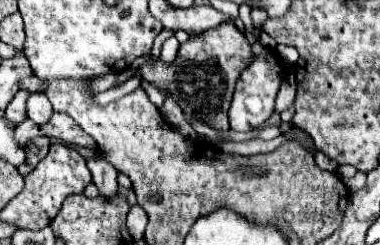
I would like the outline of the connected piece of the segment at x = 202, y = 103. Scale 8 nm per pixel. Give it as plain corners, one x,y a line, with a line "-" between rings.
226,22
202,32
198,38
186,44
180,44
174,64
166,66
160,60
154,64
144,64
140,68
140,74
144,76
144,80
156,84
158,88
170,88
172,98
180,104
186,118
206,120
206,124
214,130
230,130
228,108
234,84
240,72
250,66
250,60
254,60
250,42
232,22

